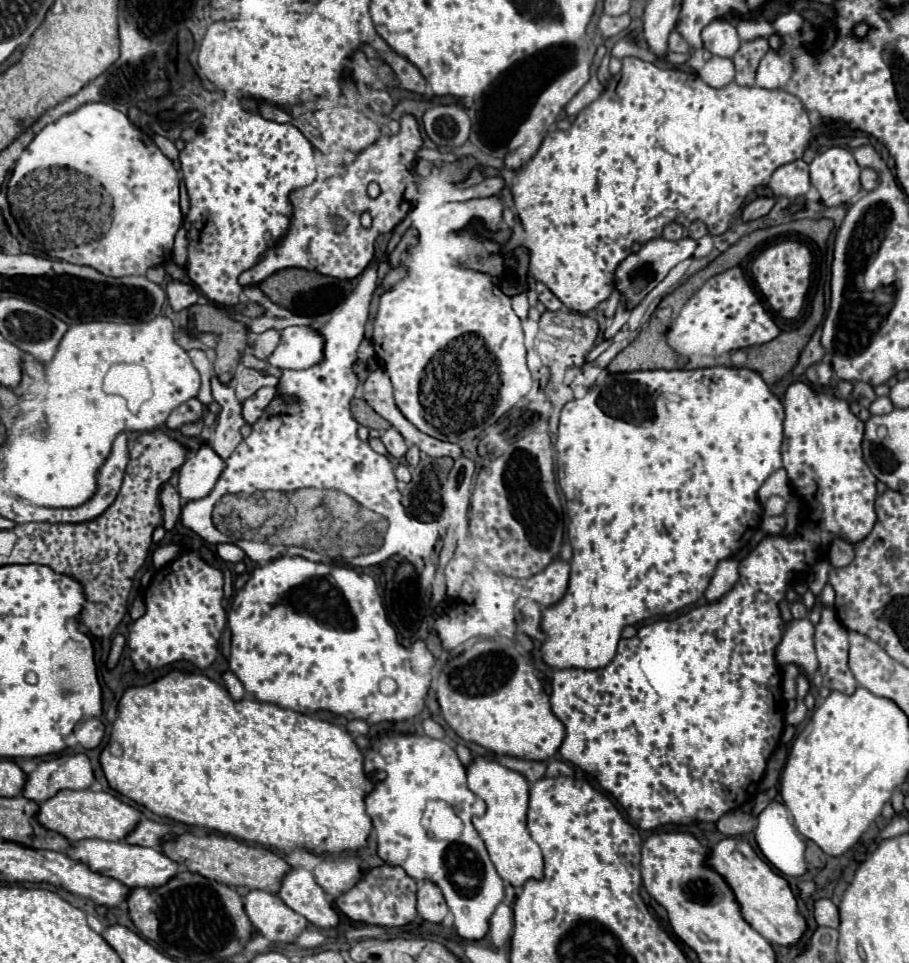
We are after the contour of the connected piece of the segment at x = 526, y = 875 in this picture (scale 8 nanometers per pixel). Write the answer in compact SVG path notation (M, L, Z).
M473 755L473 761L467 765L467 783L469 789L479 795L487 805L487 813L483 817L475 817L473 825L485 841L499 877L505 884L513 887L521 887L527 879L539 879L543 875L543 855L539 845L531 839L527 831L527 779L521 773L503 767L495 759Z

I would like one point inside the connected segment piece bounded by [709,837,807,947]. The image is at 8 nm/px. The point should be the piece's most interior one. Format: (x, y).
(767, 903)

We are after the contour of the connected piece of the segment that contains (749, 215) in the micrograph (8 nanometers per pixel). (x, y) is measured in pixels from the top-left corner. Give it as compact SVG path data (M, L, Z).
M757 197L755 201L751 201L745 209L743 209L743 221L751 221L751 219L759 219L765 217L775 205L775 197Z

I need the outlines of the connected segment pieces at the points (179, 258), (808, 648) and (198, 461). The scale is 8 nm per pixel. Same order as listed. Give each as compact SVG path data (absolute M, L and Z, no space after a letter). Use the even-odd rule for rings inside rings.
M179 229L177 237L175 237L173 261L175 261L179 267L185 267L185 261L187 261L187 237L185 237L185 229Z
M793 619L777 647L777 663L797 663L805 673L813 675L817 669L815 657L815 625L809 619Z
M203 445L193 459L185 462L179 469L179 495L185 501L203 499L217 483L225 461L207 445Z

